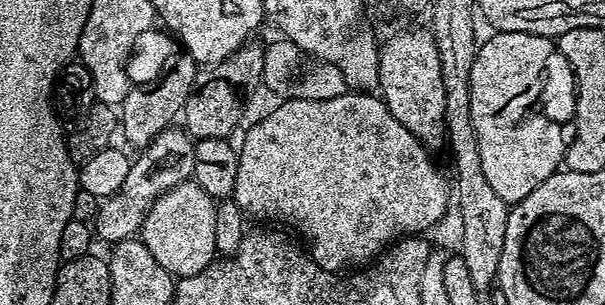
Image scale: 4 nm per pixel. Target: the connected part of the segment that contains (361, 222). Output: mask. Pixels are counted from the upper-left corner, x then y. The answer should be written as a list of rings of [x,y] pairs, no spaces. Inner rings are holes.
[[[347,93],[340,97],[332,97],[328,101],[287,98],[279,103],[282,104],[275,111],[268,112],[259,123],[254,123],[247,129],[246,136],[242,139],[242,147],[240,143],[237,148],[238,168],[232,199],[249,218],[251,215],[254,219],[279,219],[280,222],[295,227],[306,238],[305,246],[308,248],[310,258],[316,261],[316,265],[320,265],[325,271],[342,273],[347,270],[345,267],[349,263],[369,264],[375,257],[381,256],[395,241],[403,237],[421,236],[429,227],[436,226],[445,217],[446,206],[449,203],[451,206],[452,203],[451,184],[448,179],[446,184],[441,169],[430,160],[431,152],[426,144],[421,143],[412,133],[408,133],[408,129],[404,129],[404,125],[400,125],[400,121],[392,117],[392,113],[377,94]]]

